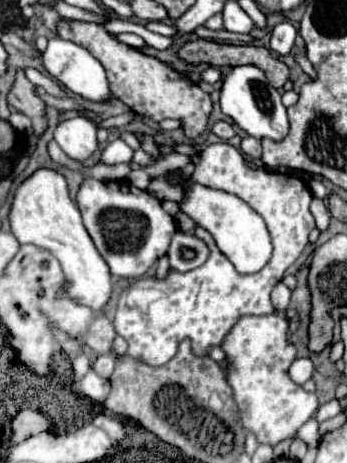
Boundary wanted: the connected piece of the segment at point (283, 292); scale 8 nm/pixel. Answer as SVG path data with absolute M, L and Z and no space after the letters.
M277 283L275 289L271 291L271 303L273 303L277 313L283 313L287 309L289 297L291 297L291 289L287 285L283 285L283 283Z

